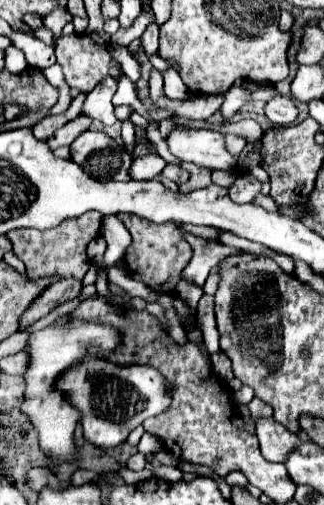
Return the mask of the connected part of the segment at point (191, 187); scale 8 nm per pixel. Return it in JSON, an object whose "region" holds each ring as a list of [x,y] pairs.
{"region":[[[181,162],[181,167],[184,167],[186,171],[190,171],[190,179],[180,185],[182,193],[192,193],[196,189],[212,185],[212,179],[210,179],[212,171],[210,169],[202,169],[202,167],[198,167],[198,165],[190,162]]]}

